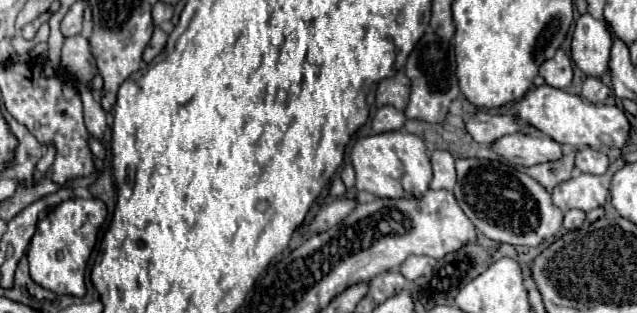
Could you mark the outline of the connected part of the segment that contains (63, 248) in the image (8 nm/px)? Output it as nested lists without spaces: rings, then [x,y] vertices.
[[[73,197],[51,209],[49,215],[37,223],[37,231],[27,251],[31,279],[39,283],[43,289],[49,289],[57,295],[83,297],[87,291],[85,267],[95,247],[99,227],[105,223],[105,219],[107,219],[107,207],[99,199]]]

